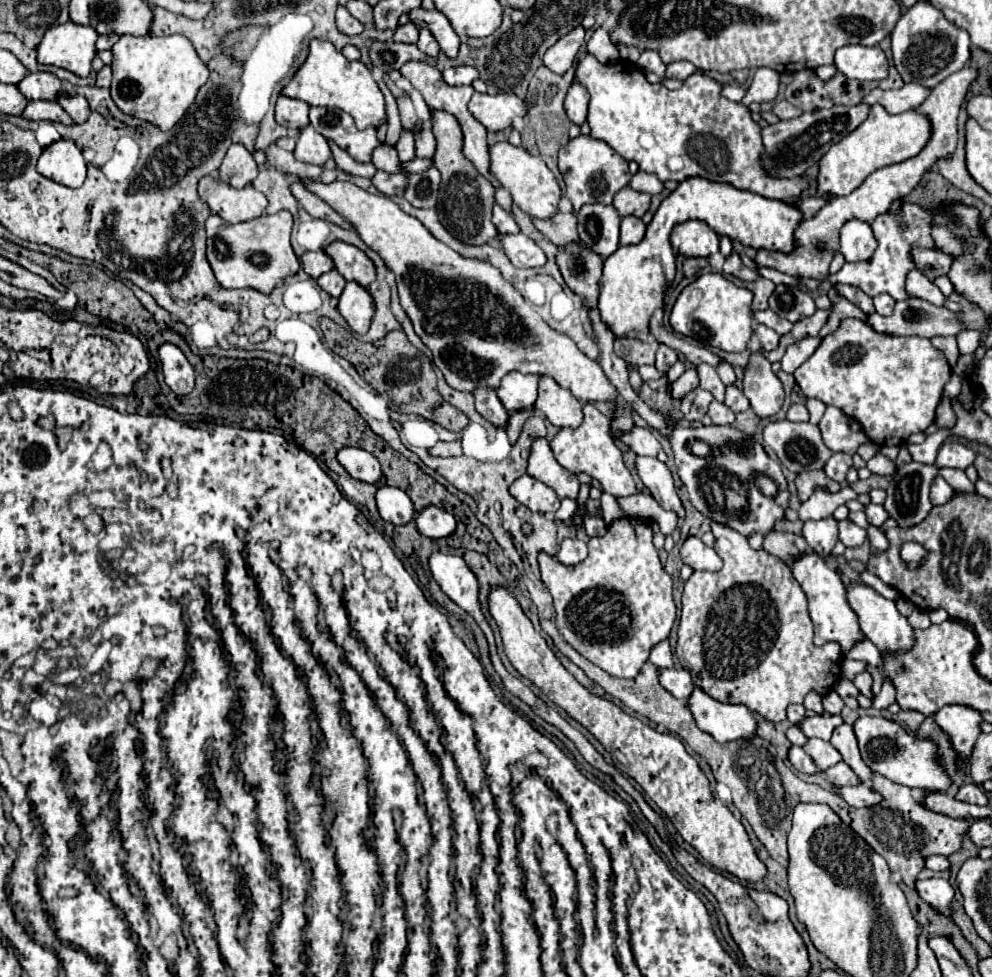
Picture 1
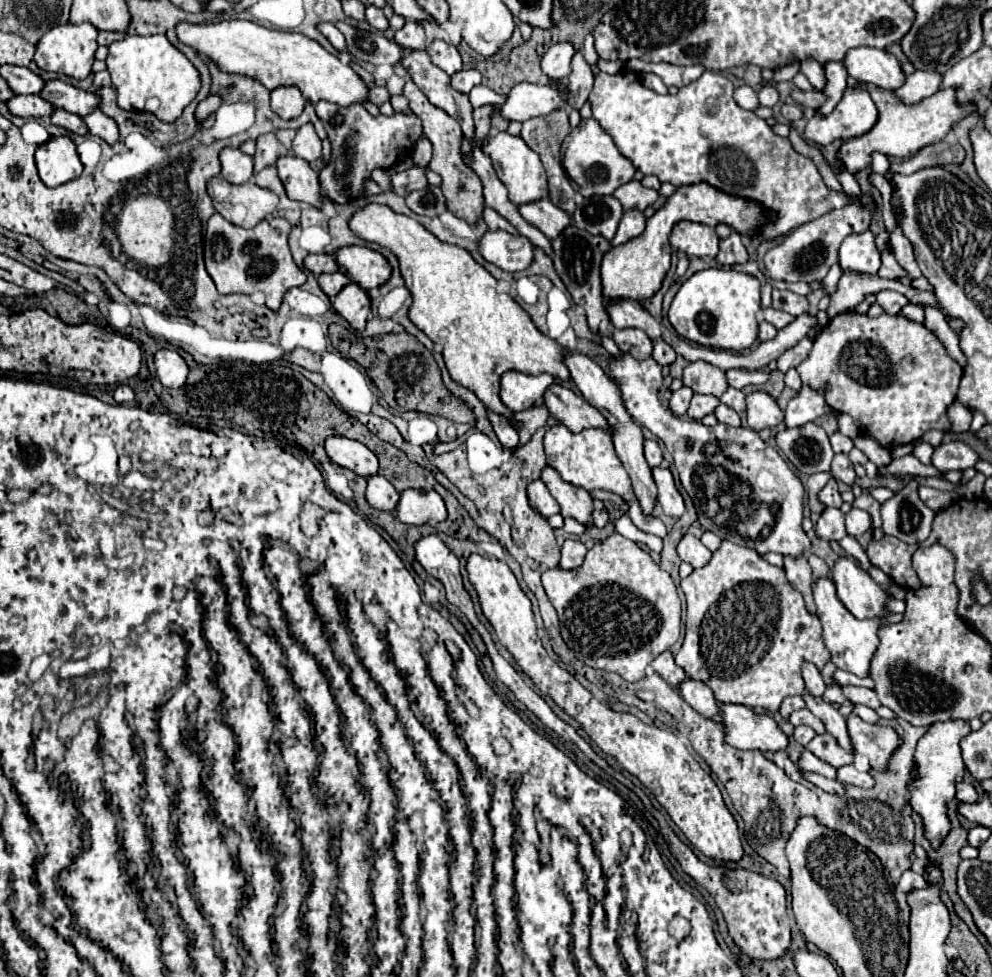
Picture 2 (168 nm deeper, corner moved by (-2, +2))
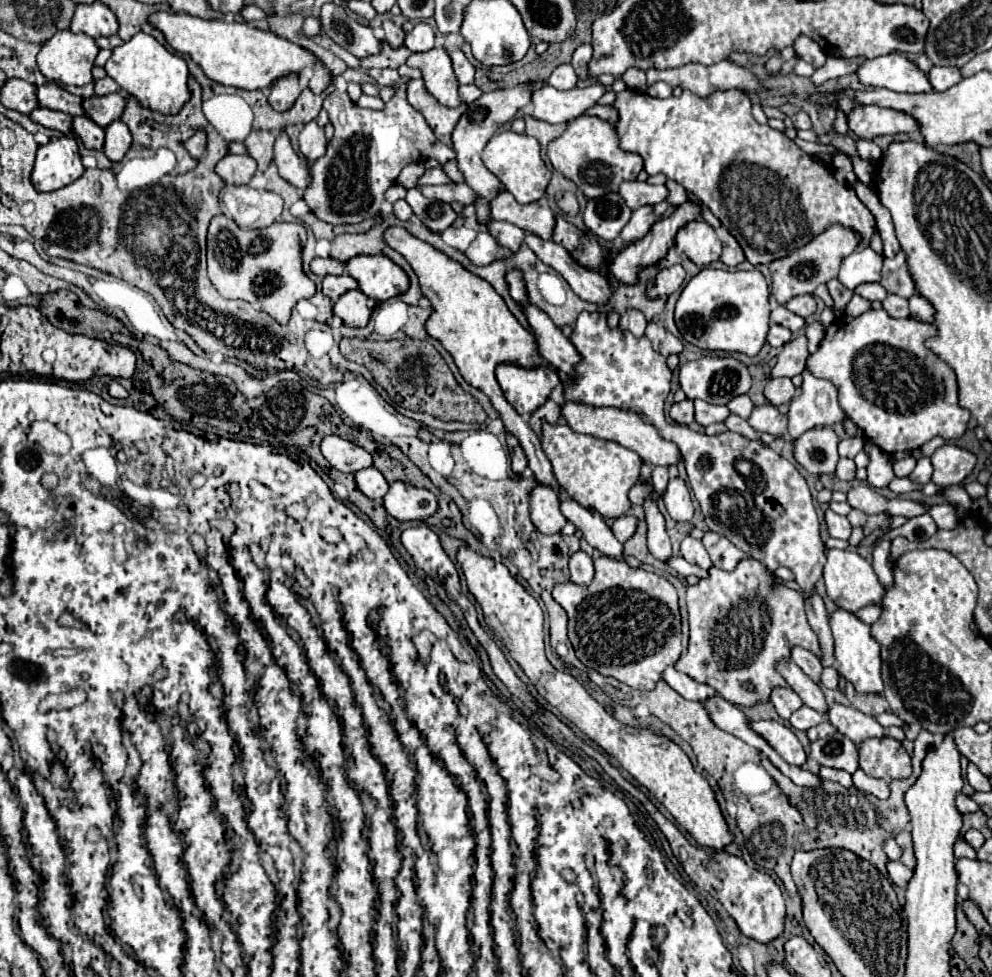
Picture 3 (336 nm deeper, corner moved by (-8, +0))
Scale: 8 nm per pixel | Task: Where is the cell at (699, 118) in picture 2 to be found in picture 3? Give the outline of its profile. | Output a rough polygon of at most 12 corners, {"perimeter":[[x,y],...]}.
{"perimeter":[[743,91],[613,105],[625,151],[751,265],[877,223]]}

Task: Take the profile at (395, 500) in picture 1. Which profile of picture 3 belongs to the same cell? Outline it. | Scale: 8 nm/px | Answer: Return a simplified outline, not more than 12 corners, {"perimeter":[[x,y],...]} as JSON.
{"perimeter":[[375,467],[357,471],[357,489],[383,499],[389,483]]}

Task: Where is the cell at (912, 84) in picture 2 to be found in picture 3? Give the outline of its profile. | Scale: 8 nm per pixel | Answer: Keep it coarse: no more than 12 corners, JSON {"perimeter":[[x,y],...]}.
{"perimeter":[[933,67],[935,91],[945,91],[963,79],[959,67]]}

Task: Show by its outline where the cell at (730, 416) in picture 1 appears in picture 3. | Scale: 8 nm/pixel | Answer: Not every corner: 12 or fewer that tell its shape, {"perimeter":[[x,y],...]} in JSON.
{"perimeter":[[729,415],[725,425],[729,431],[747,439],[757,439],[759,433],[741,419]]}

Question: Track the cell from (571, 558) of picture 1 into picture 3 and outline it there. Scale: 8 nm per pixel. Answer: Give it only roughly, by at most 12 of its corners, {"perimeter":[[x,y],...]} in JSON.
{"perimeter":[[577,551],[569,559],[571,581],[593,581],[593,559]]}

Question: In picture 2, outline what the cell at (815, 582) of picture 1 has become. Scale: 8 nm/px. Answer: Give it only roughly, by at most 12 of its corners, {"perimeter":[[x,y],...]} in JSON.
{"perimeter":[[831,577],[813,581],[831,661],[867,677],[883,623],[903,614],[855,619]]}

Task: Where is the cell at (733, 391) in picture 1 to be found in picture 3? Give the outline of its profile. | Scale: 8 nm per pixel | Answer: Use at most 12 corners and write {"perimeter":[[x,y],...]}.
{"perimeter":[[749,395],[733,397],[731,413],[749,419],[753,411]]}

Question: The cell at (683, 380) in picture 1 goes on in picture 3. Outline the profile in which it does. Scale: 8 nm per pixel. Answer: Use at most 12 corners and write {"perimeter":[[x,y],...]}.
{"perimeter":[[693,401],[675,403],[669,417],[679,425],[691,425]]}

